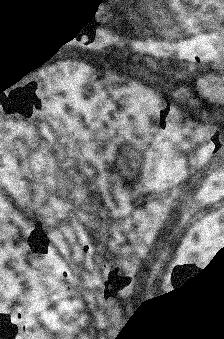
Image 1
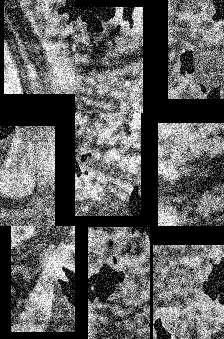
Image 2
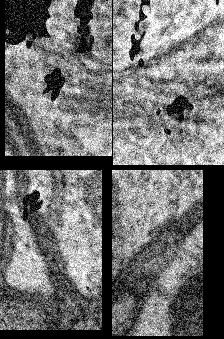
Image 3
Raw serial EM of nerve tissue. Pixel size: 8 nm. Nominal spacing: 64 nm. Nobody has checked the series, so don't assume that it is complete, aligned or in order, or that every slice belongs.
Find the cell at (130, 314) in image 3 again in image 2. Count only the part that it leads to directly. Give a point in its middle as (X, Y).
(216, 198)

